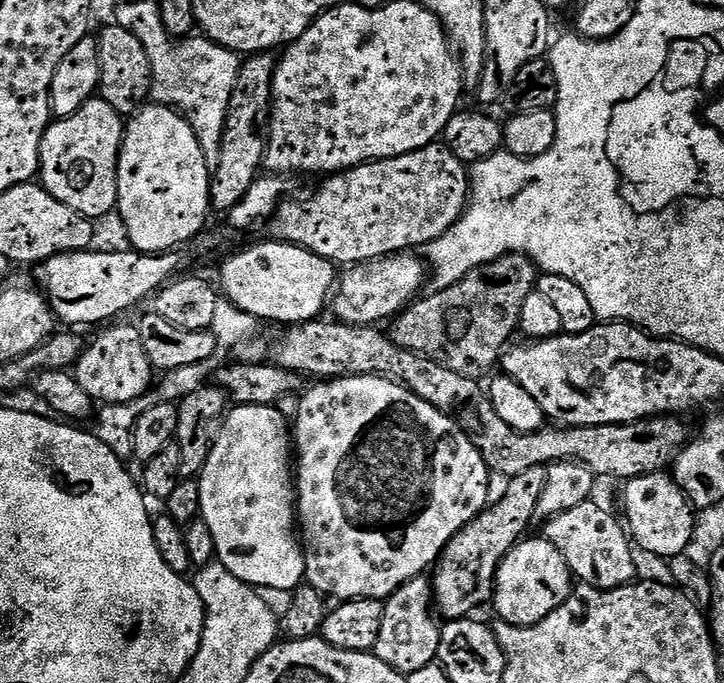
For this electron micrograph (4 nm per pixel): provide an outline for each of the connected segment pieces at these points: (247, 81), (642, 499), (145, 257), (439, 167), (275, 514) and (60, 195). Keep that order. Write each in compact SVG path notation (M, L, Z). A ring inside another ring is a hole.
M253 52L241 63L226 114L218 168L210 172L210 204L226 214L254 186L264 168L264 152L268 149L268 123L272 120L272 79L278 60L272 52Z
M667 471L648 473L627 481L623 488L622 516L635 547L640 552L642 550L652 556L664 556L664 558L684 554L691 535L694 534L697 513L688 496L676 485L675 479Z
M89 250L87 252L67 252L66 254L58 254L54 258L45 260L43 264L35 265L34 272L36 272L35 283L38 285L41 292L48 297L48 304L52 308L53 312L56 314L57 321L66 323L68 326L76 326L72 324L96 324L95 326L103 325L105 322L115 321L117 318L123 314L127 308L132 308L135 304L140 304L144 299L151 297L153 294L160 291L165 284L169 283L181 271L180 267L187 262L188 256L187 251L184 250L173 250L170 252L162 252L159 254L149 254L147 252L137 252L135 250L127 250L128 252L96 252L97 250Z
M439 143L427 144L398 158L360 164L329 175L325 180L328 181L305 200L285 198L271 220L267 221L266 229L273 241L305 248L337 266L365 264L367 260L380 260L383 256L423 249L424 245L442 238L450 226L460 221L470 199L469 169L450 149Z
M241 404L233 407L231 411L223 417L222 425L224 429L220 432L220 437L216 441L211 441L206 466L199 474L200 489L202 490L202 506L200 516L210 526L210 534L214 534L214 546L219 563L230 570L242 582L251 584L253 588L273 587L279 590L293 591L300 588L304 575L304 549L298 539L298 517L296 515L296 490L294 487L294 448L290 443L290 424L284 421L281 409L276 406L254 406L253 404Z
M99 98L87 100L74 114L53 119L42 138L40 151L38 176L43 188L58 198L58 202L66 202L70 210L78 210L78 214L93 222L108 211L111 213L118 194L116 175L125 127L114 106Z

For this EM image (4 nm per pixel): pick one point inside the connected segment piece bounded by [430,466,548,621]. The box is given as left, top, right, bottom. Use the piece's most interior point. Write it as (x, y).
(466, 572)

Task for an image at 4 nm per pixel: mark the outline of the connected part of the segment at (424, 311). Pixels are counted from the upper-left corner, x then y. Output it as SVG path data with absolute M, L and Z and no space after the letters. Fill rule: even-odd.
M509 254L492 264L483 264L468 272L466 278L454 286L433 291L433 296L425 295L409 304L391 325L392 340L466 378L483 381L483 376L491 377L497 371L509 347L508 339L517 335L522 305L530 298L537 279L536 265L519 254Z

